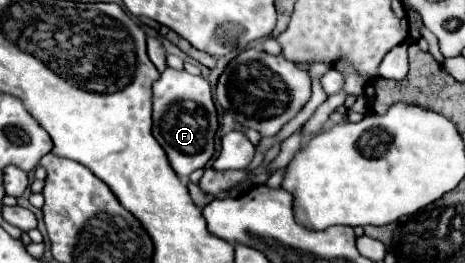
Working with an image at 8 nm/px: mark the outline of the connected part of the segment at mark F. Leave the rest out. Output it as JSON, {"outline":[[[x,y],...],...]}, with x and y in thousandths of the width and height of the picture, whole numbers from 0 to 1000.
{"outline":[[[359,259],[342,304],[329,312],[329,517],[355,570],[363,624],[385,677],[402,677],[415,646],[441,639],[454,608],[467,479],[454,327],[437,289]]]}

